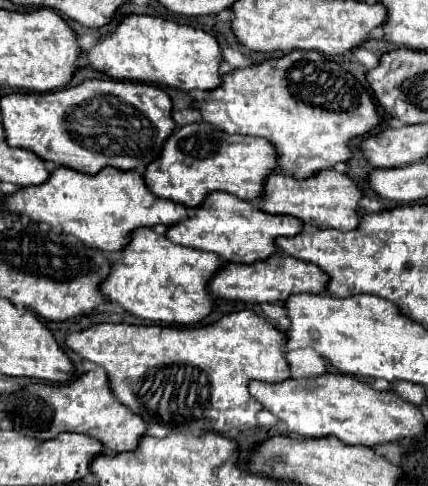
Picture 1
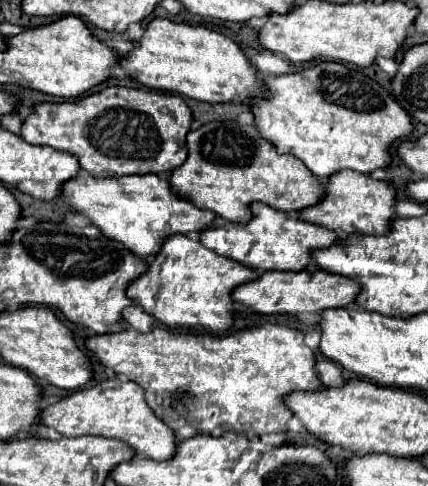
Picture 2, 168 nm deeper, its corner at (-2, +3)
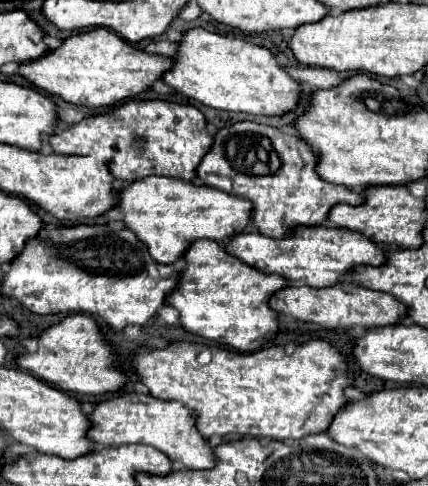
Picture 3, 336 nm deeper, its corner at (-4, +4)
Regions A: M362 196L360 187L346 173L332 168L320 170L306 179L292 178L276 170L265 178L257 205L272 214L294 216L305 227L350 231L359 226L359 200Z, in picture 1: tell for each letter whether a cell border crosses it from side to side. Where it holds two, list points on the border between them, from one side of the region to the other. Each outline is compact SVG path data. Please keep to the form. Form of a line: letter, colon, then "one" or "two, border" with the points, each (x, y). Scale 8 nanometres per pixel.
A: one

